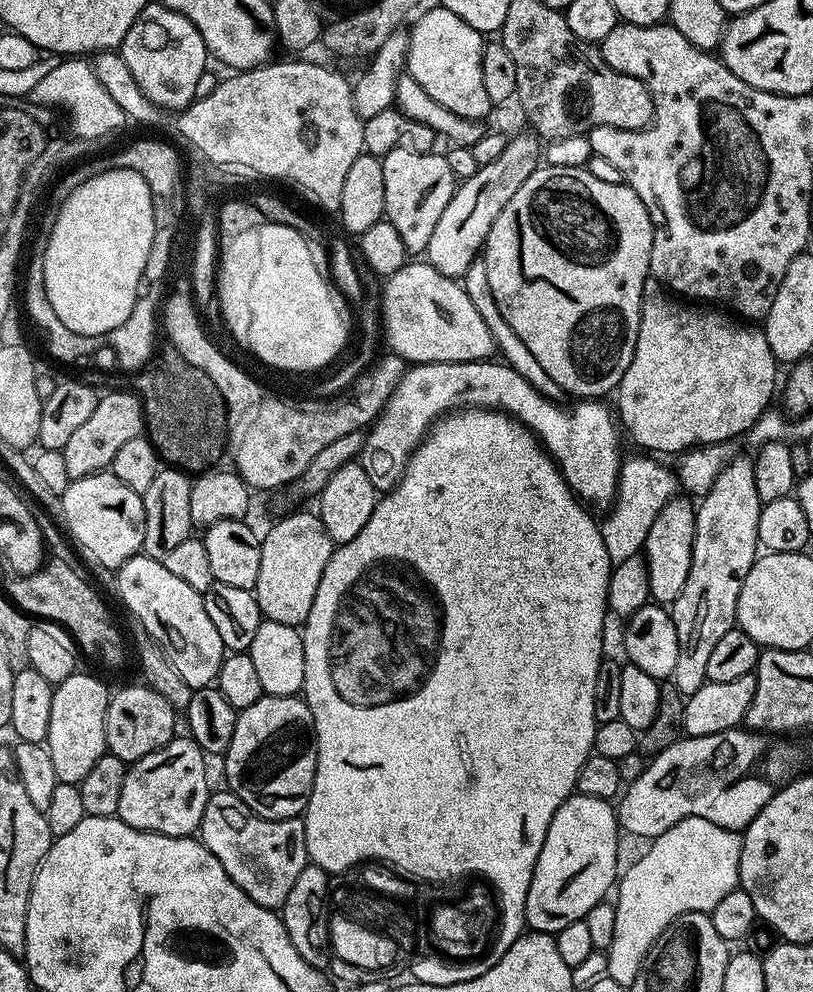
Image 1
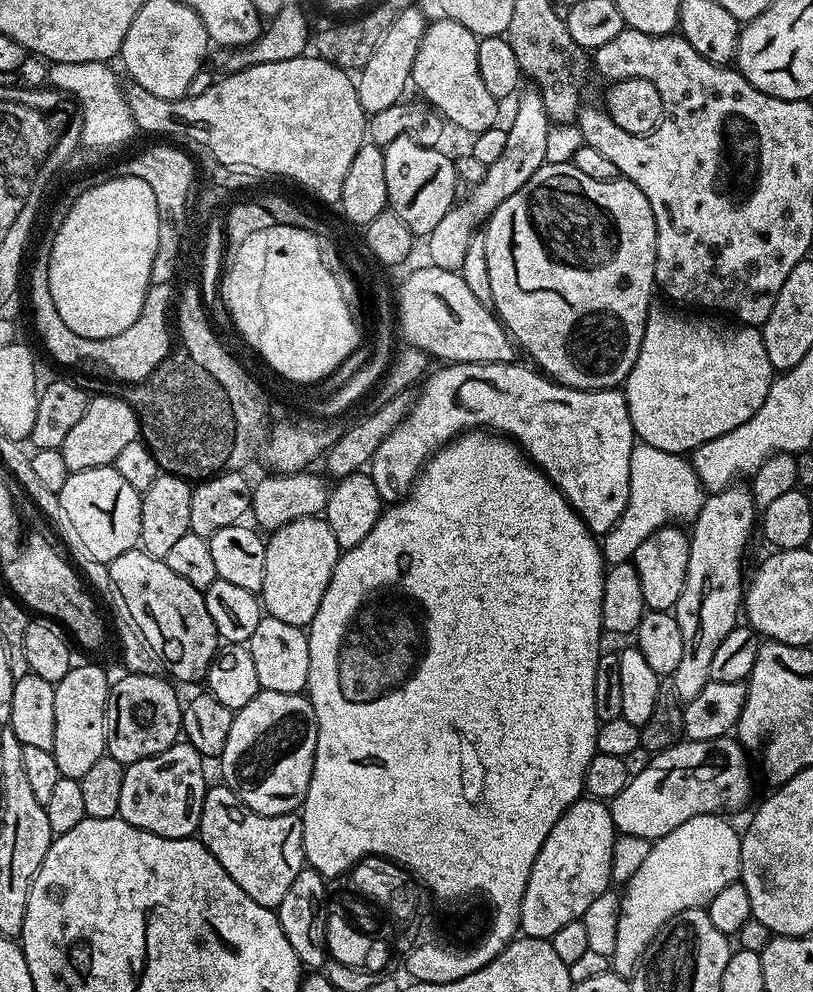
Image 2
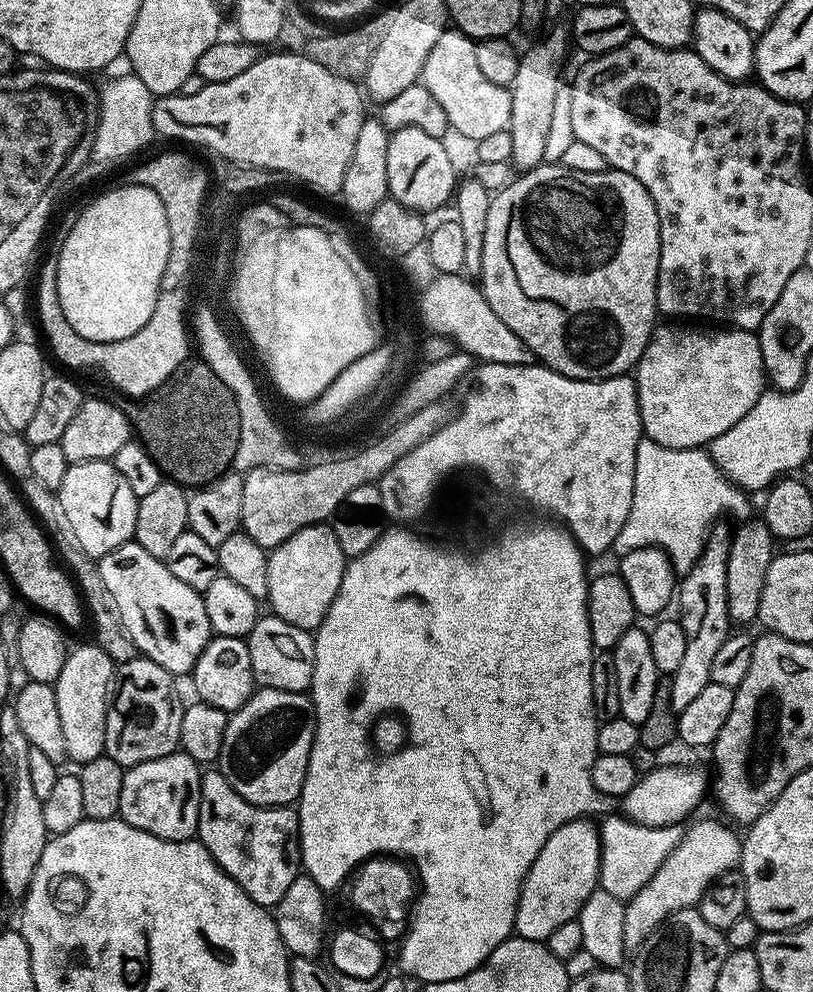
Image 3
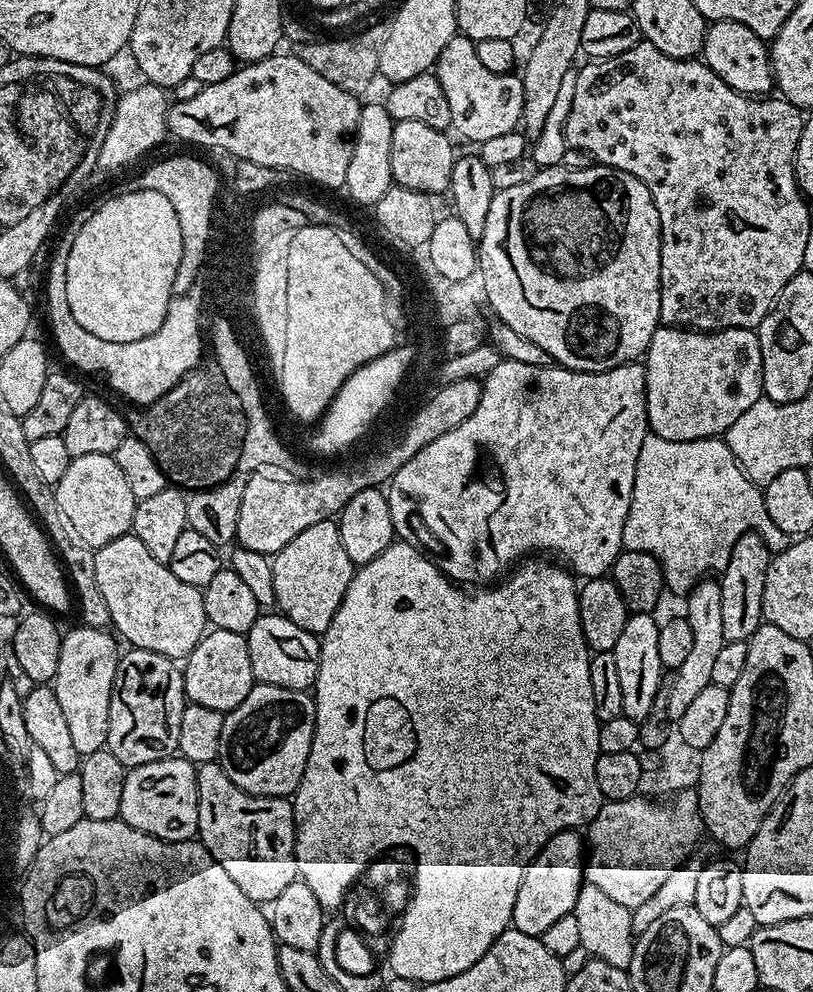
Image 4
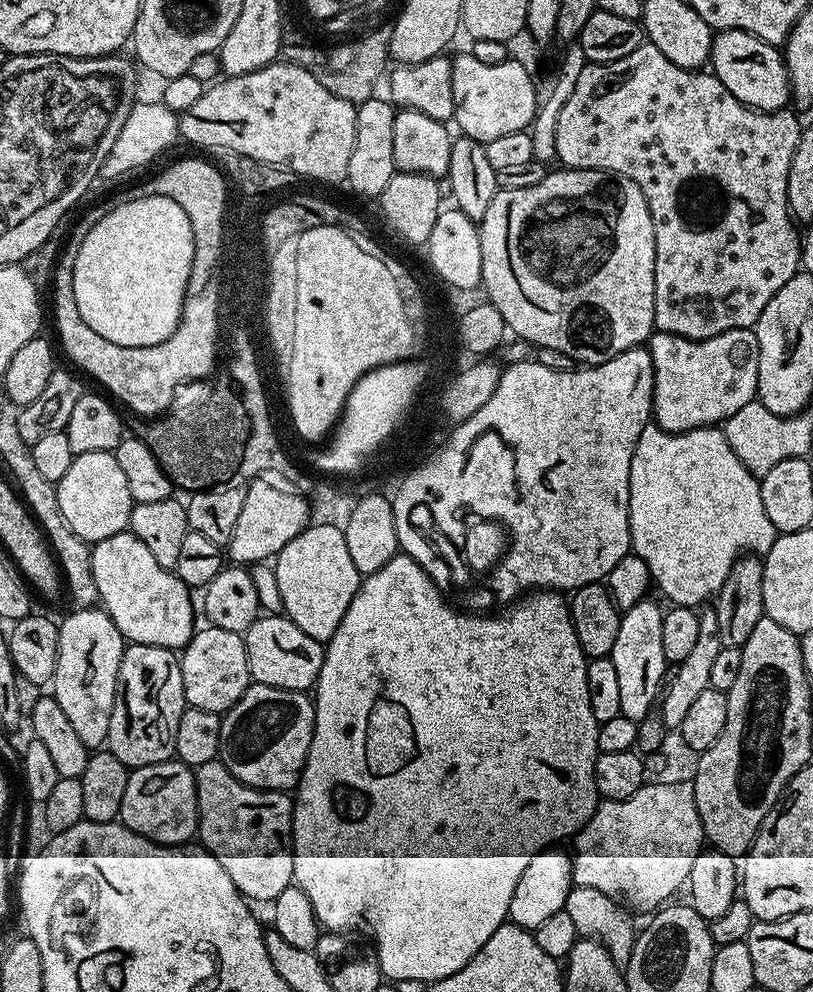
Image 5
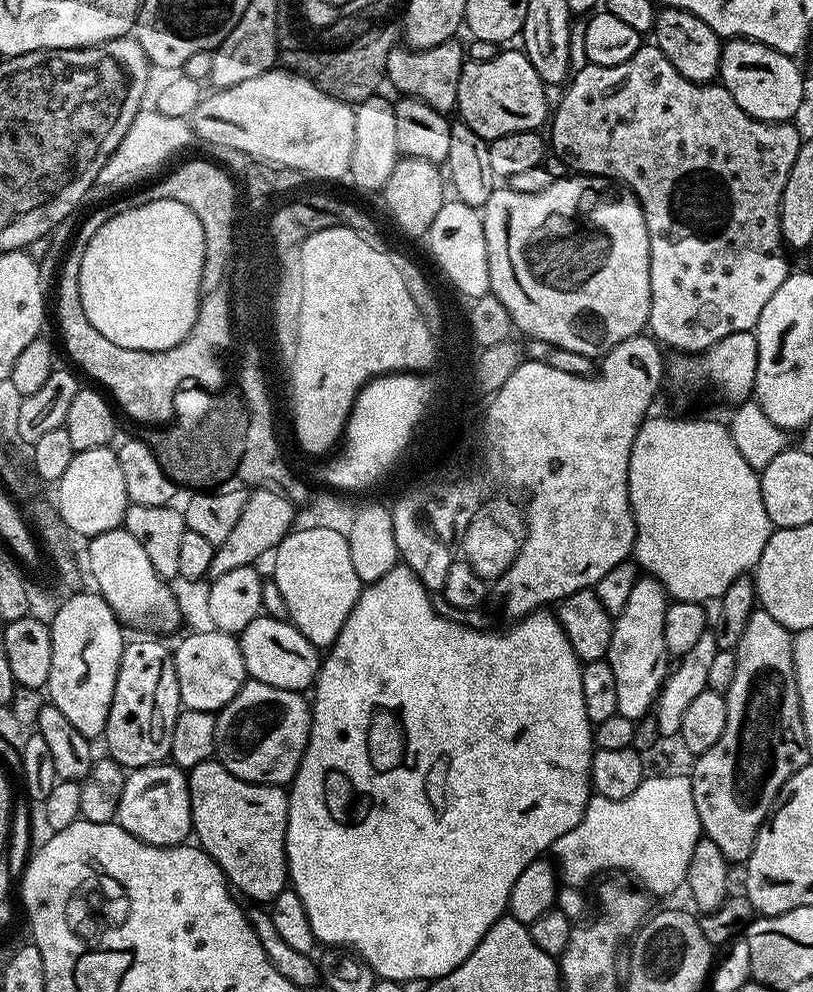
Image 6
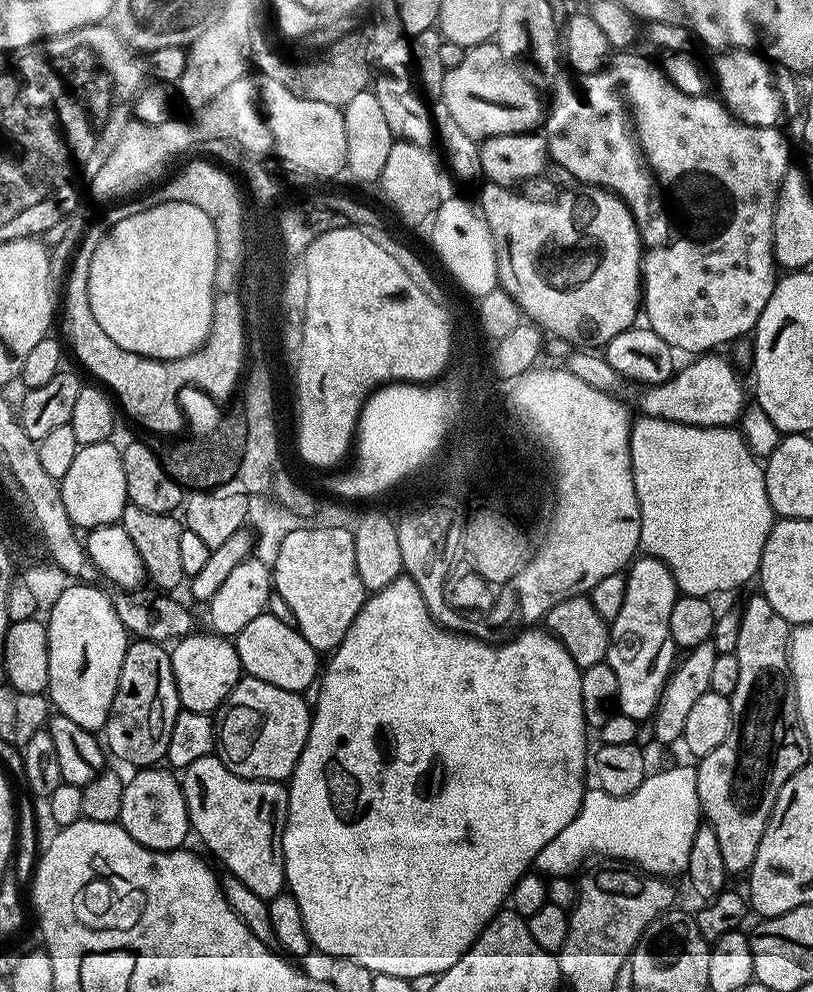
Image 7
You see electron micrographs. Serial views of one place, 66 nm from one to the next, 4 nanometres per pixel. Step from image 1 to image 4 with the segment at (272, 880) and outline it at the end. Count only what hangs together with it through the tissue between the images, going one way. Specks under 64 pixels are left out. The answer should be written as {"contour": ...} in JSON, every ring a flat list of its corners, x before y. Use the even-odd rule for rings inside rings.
{"contour":[[219,763,201,764,196,770,198,786,198,840,234,878,238,890,257,902,270,902,298,878,296,871,296,815,291,799,283,796,255,796,244,792,220,768]]}

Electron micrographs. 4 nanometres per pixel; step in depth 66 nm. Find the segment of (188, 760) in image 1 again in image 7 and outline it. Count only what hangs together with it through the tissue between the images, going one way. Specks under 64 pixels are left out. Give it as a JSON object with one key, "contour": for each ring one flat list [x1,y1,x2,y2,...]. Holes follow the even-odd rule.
{"contour":[[164,766,139,769,133,780,124,785,122,794,122,814,119,824,142,846,155,852,171,852,179,849,180,844,190,836,188,807,181,781,171,776,173,773]]}

